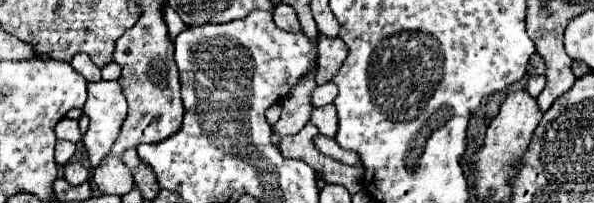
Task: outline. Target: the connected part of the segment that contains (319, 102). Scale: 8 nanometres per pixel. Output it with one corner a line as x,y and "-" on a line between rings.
329,81
329,83
313,89
313,93
311,93
311,105
313,105
313,107
323,107
323,105
333,103
335,97
337,97
337,89
335,89
333,83

